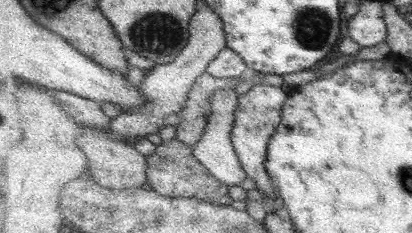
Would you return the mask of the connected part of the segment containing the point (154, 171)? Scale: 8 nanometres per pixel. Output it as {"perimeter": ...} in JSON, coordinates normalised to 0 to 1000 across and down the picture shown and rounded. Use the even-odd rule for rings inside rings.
{"perimeter":[[[432,601],[396,605],[381,657],[359,670],[362,785],[376,820],[413,850],[483,850],[493,863],[517,867],[536,884],[556,884],[566,871],[566,845],[556,833],[556,798],[517,755],[517,742],[478,682],[468,627],[459,627]]]}

